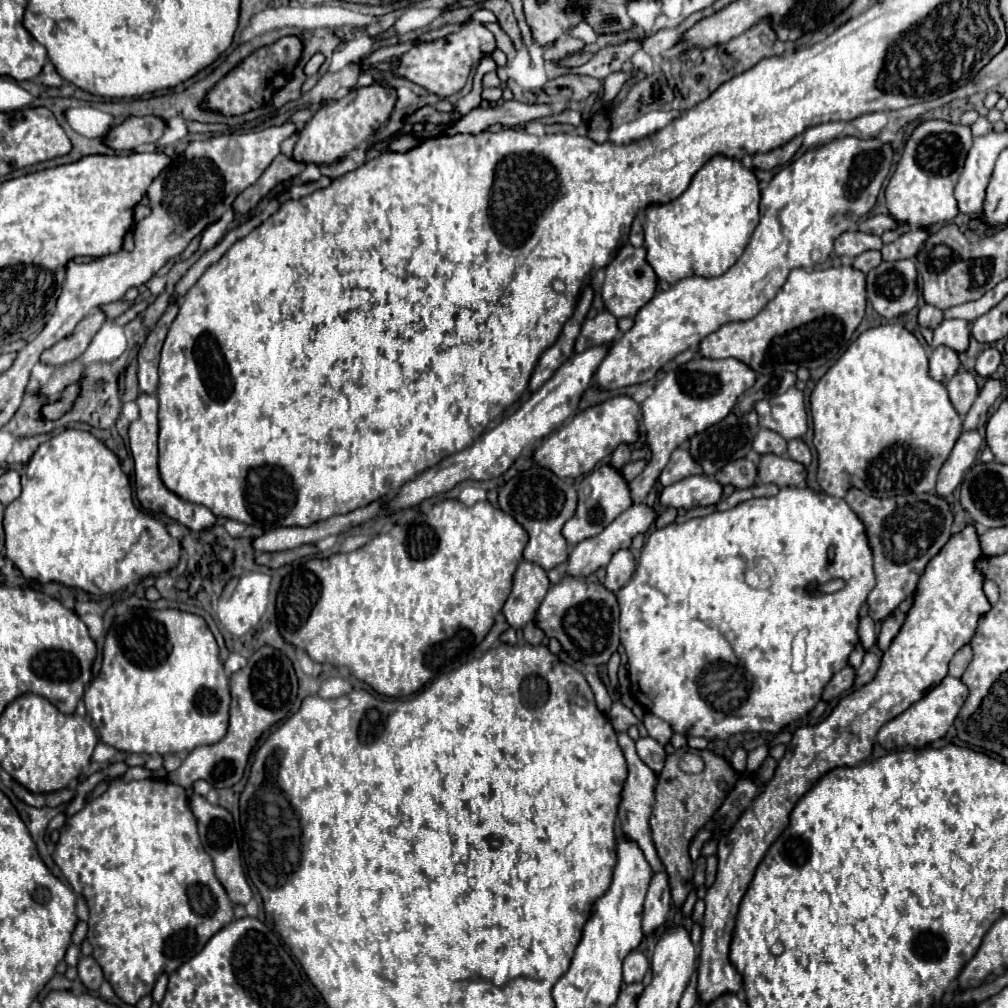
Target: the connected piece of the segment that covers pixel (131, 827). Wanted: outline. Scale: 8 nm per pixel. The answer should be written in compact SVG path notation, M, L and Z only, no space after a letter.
M150 778L110 782L102 796L88 802L66 822L56 844L54 862L72 884L74 892L86 898L90 908L88 942L94 948L92 956L102 966L116 996L130 1006L152 992L160 974L170 974L196 956L234 916L232 902L214 874L212 858L200 844L186 792L172 782Z

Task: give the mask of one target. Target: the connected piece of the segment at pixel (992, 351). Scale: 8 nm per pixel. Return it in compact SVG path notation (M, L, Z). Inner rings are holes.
M986 348L986 350L978 356L978 360L976 360L976 372L978 372L980 376L988 378L990 374L996 372L1000 360L1002 360L1002 356L1000 356L1000 352L998 352L996 348Z

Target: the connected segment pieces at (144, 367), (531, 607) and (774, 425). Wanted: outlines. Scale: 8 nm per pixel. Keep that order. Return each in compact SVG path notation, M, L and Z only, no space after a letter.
M172 302L168 306L168 310L162 314L162 318L158 320L156 328L148 334L146 342L142 344L140 352L138 352L138 382L140 382L140 390L144 394L154 396L156 394L156 386L158 386L158 362L160 362L160 350L164 344L164 338L168 334L170 324L174 322L176 314L180 310L178 302Z
M522 560L514 574L512 592L502 608L508 624L512 628L522 628L532 622L536 616L536 608L544 600L548 588L550 582L546 572L538 564Z
M796 386L788 392L756 404L760 426L778 432L786 440L802 438L808 430L808 416L804 406L804 394Z

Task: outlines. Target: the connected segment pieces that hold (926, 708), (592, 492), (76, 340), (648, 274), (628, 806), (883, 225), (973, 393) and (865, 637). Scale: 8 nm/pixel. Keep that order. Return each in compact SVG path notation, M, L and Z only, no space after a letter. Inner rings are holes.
M946 676L938 686L934 686L922 700L912 704L906 712L892 718L884 724L876 736L878 744L886 750L900 750L900 748L922 748L934 740L940 740L948 728L954 724L964 700L968 698L968 686L960 678Z
M602 464L592 474L586 474L580 482L580 488L578 488L578 510L562 528L562 534L568 542L568 546L576 546L578 542L600 534L616 516L620 516L630 506L632 506L630 490L618 470L614 470L608 464Z
M102 310L92 312L82 322L78 322L76 330L70 336L62 338L52 348L44 350L42 356L40 356L40 362L48 364L48 366L62 366L62 364L68 364L68 362L76 360L88 348L92 336L100 330L100 326L104 322L106 322L106 316L104 316Z
M626 244L618 256L606 266L606 278L602 284L602 300L606 310L616 318L634 318L636 312L654 296L656 292L656 274L646 262L646 250Z
M622 732L618 734L618 744L626 756L626 762L628 762L628 776L624 780L624 786L622 786L622 798L620 798L620 804L618 804L618 818L620 818L620 826L622 826L622 832L626 838L638 842L638 846L642 848L648 864L652 866L654 872L662 872L662 862L656 854L656 848L654 848L654 842L652 842L652 836L650 836L650 826L648 826L648 818L650 818L650 810L652 810L652 802L654 802L654 784L656 784L656 774L638 758L636 754L636 748L634 748L634 742L632 738Z
M876 214L876 216L870 216L870 218L866 218L866 220L862 220L860 224L858 224L858 230L862 230L862 232L874 232L874 234L878 234L878 236L882 236L884 232L888 232L888 230L894 230L898 226L898 222L890 216L890 214Z
M962 370L958 372L950 382L948 382L948 394L950 394L950 400L956 408L956 412L964 418L968 414L968 408L972 408L976 396L978 396L978 386L976 386L976 380L970 372Z
M864 616L860 620L858 636L860 636L860 644L864 650L870 650L876 644L876 626L874 626L874 620L870 616Z

